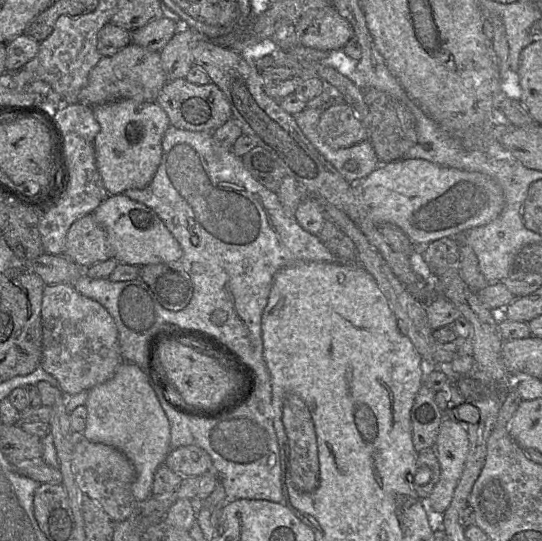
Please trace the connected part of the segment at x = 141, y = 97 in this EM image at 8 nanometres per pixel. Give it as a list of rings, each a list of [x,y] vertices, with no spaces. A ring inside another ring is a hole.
[[[130,43],[111,56],[101,57],[91,70],[87,83],[81,89],[78,102],[89,106],[97,106],[122,99],[155,102],[166,82],[160,52],[149,51]]]

